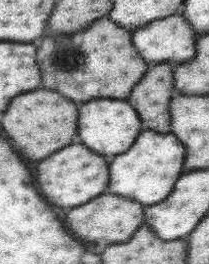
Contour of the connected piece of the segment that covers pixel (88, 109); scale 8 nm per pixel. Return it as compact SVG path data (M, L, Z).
M95 99L79 107L79 135L87 147L111 162L117 155L125 153L137 139L143 127L137 111L123 99Z

